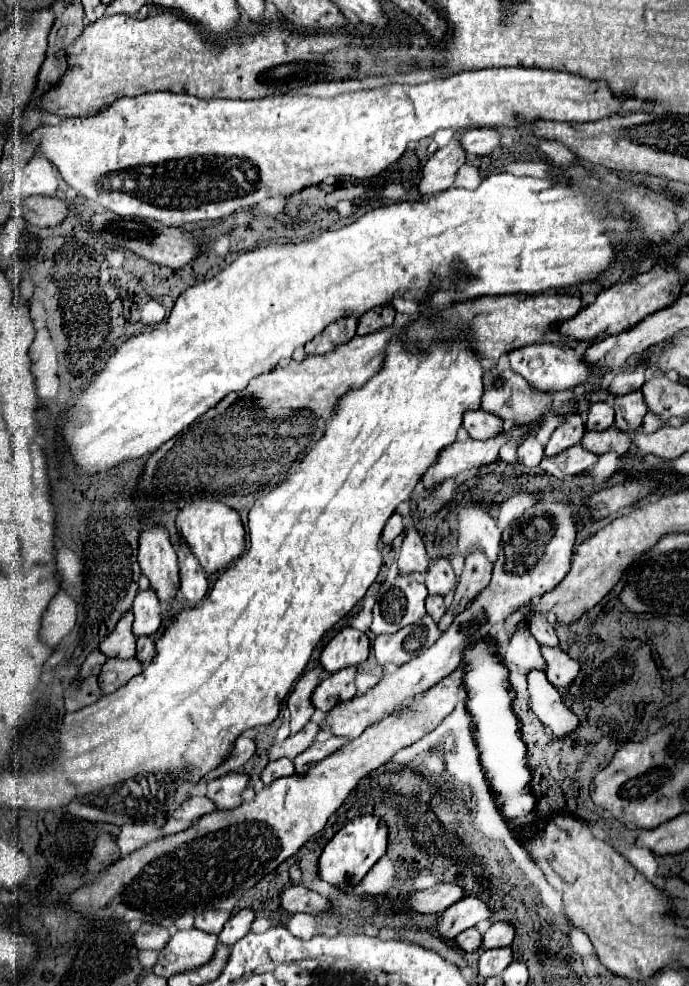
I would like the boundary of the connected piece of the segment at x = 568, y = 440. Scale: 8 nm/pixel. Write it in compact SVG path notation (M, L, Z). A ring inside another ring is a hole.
M567 414L563 416L563 422L555 428L551 434L547 446L545 446L545 456L555 456L557 452L563 452L565 448L579 444L581 436L585 434L585 426L579 414Z

